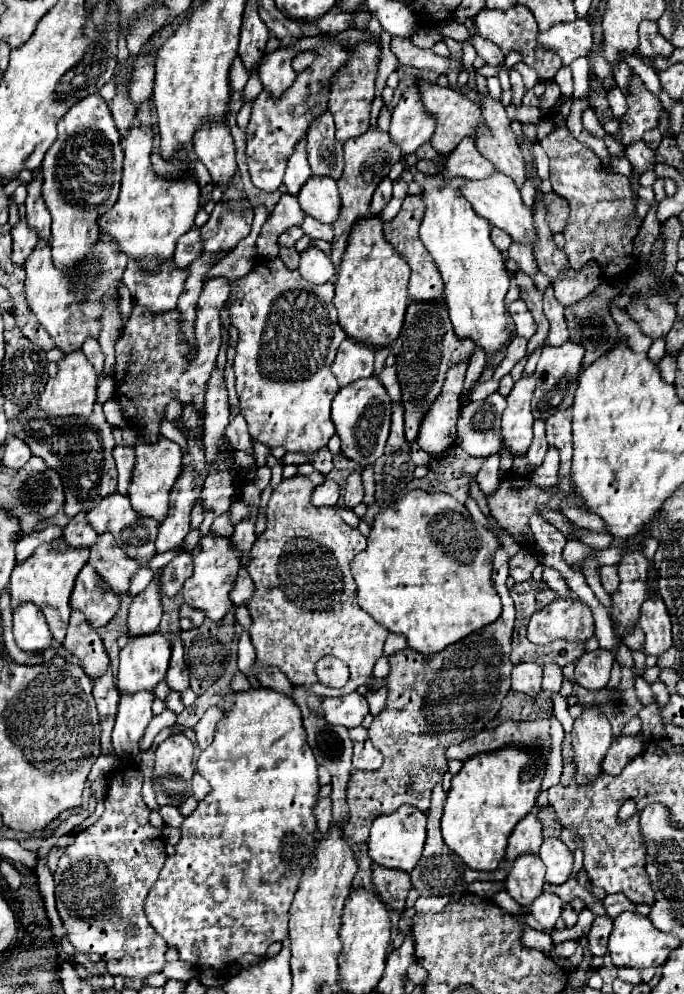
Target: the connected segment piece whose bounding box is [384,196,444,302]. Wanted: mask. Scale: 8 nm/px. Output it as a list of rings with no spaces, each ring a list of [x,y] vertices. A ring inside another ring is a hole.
[[[406,196],[402,202],[402,210],[396,214],[396,218],[392,222],[384,224],[384,238],[394,246],[394,250],[408,262],[408,266],[412,270],[410,284],[408,284],[408,298],[412,302],[414,300],[442,300],[444,298],[444,282],[440,278],[440,272],[418,236],[418,228],[420,228],[424,212],[426,212],[426,204],[424,204],[422,196]]]

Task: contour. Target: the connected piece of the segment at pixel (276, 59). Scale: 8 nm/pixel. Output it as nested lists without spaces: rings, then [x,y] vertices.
[[[322,35],[302,38],[292,46],[278,48],[270,54],[264,54],[258,68],[258,76],[264,88],[270,90],[274,98],[278,98],[284,90],[288,90],[296,78],[296,72],[290,66],[292,58],[296,58],[301,52],[313,50],[322,38]]]

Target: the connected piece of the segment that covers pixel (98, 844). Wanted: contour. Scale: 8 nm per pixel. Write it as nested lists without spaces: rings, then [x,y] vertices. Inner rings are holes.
[[[120,760],[118,766],[114,766],[112,772],[106,776],[106,782],[108,782],[108,792],[104,798],[104,814],[96,824],[80,832],[74,838],[74,842],[68,848],[64,848],[64,854],[58,860],[58,868],[54,872],[56,898],[58,898],[56,906],[66,928],[66,936],[76,950],[84,954],[98,952],[112,976],[146,978],[150,974],[162,972],[166,966],[164,954],[168,946],[162,940],[162,936],[158,936],[154,928],[148,924],[142,906],[148,890],[152,888],[154,880],[158,878],[158,872],[164,866],[166,846],[164,840],[160,838],[162,830],[152,828],[148,822],[150,808],[142,800],[142,792],[140,792],[142,772],[136,760]]]

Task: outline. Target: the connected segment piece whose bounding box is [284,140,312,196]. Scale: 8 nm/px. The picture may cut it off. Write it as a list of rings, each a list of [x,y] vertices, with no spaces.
[[[306,140],[298,142],[296,152],[290,156],[288,160],[288,168],[284,174],[284,188],[290,196],[298,196],[298,192],[302,190],[302,184],[306,184],[306,180],[310,178],[310,166],[308,166],[308,158],[306,158]]]

